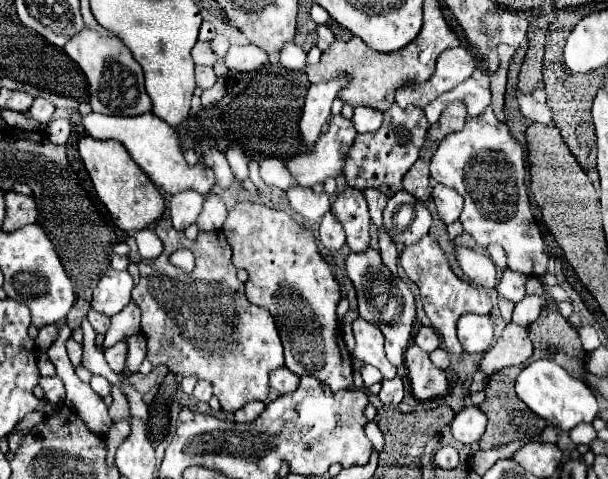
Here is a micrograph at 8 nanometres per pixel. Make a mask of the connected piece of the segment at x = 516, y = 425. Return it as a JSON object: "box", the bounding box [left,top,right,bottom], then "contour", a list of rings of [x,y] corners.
{"box":[479,367,547,451],"contour":[[[507,367],[495,375],[489,377],[489,383],[485,387],[485,393],[487,393],[487,399],[483,405],[479,405],[479,409],[487,415],[489,423],[487,423],[487,431],[483,433],[483,437],[479,439],[479,447],[489,451],[489,449],[497,449],[497,447],[503,447],[507,443],[511,443],[513,439],[525,439],[525,437],[539,437],[543,427],[547,425],[539,415],[535,415],[533,411],[529,411],[521,399],[515,395],[515,389],[513,389],[513,381],[517,377],[521,369],[519,367]]]}

